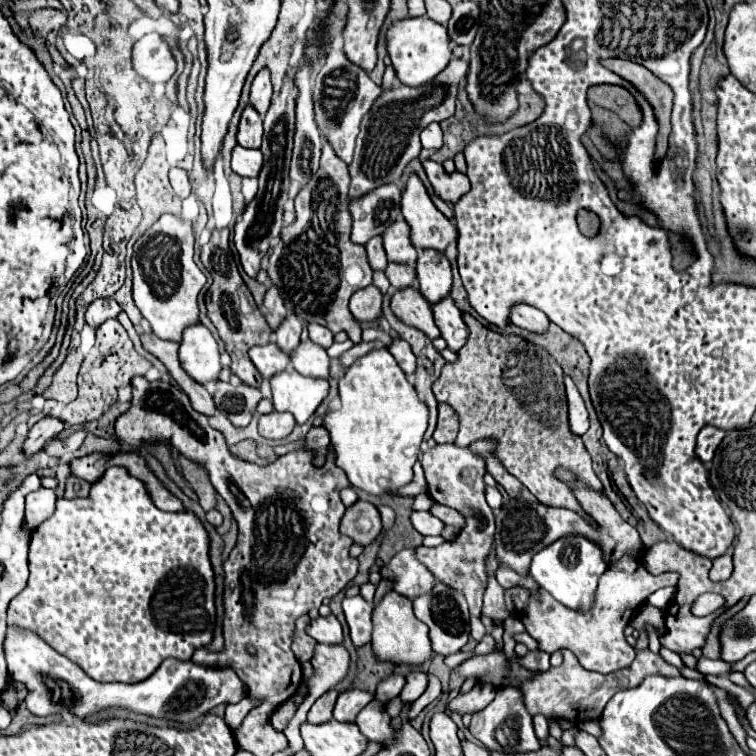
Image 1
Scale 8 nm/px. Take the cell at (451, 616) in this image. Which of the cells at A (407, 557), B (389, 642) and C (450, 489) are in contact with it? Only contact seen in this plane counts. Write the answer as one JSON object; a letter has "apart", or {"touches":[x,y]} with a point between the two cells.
{"A":{"touches":[426,592]},"B":{"touches":[425,625]},"C":{"touches":[465,601]}}

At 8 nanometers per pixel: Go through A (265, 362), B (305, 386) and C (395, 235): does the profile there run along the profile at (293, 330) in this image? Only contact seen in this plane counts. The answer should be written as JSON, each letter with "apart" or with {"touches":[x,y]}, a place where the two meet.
{"A":{"touches":[279,348]},"B":"apart","C":"apart"}

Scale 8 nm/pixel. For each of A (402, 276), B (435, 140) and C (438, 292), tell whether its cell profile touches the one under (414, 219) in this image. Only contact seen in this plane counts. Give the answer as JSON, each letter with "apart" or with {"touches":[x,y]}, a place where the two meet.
{"A":"apart","B":"apart","C":{"touches":[431,248]}}

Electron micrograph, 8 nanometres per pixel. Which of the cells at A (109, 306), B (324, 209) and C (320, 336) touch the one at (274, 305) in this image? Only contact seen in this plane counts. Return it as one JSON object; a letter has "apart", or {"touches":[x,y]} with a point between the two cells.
{"A":"apart","B":{"touches":[280,296]},"C":"apart"}

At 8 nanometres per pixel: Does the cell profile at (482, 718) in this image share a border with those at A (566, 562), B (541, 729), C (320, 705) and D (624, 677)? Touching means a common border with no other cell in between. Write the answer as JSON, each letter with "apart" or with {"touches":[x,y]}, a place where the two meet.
{"A":"apart","B":{"touches":[534,731]},"C":"apart","D":{"touches":[524,703]}}

